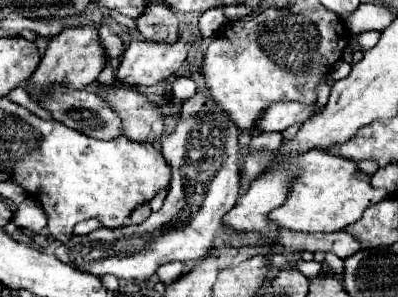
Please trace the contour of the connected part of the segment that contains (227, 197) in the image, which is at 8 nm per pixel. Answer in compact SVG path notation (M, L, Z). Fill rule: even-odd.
M196 113L188 119L178 117L176 129L162 139L162 153L172 165L172 183L166 201L158 213L152 213L142 225L124 225L118 229L100 227L88 235L72 237L56 249L56 257L66 265L94 273L96 277L116 275L118 279L144 281L156 273L156 269L170 261L198 261L214 247L214 237L226 233L222 215L226 215L240 197L240 129L226 117L226 113Z

